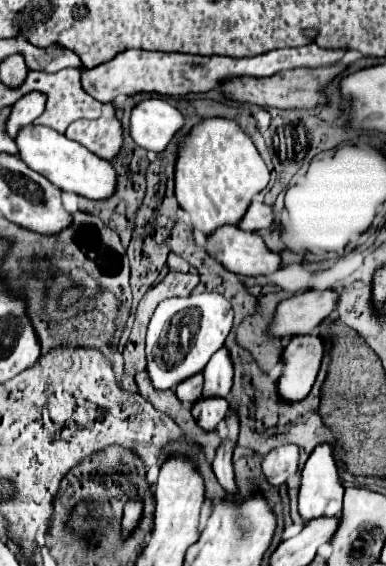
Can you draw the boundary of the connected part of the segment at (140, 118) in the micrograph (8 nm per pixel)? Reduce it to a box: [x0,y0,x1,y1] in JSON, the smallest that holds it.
[131,98,183,154]

